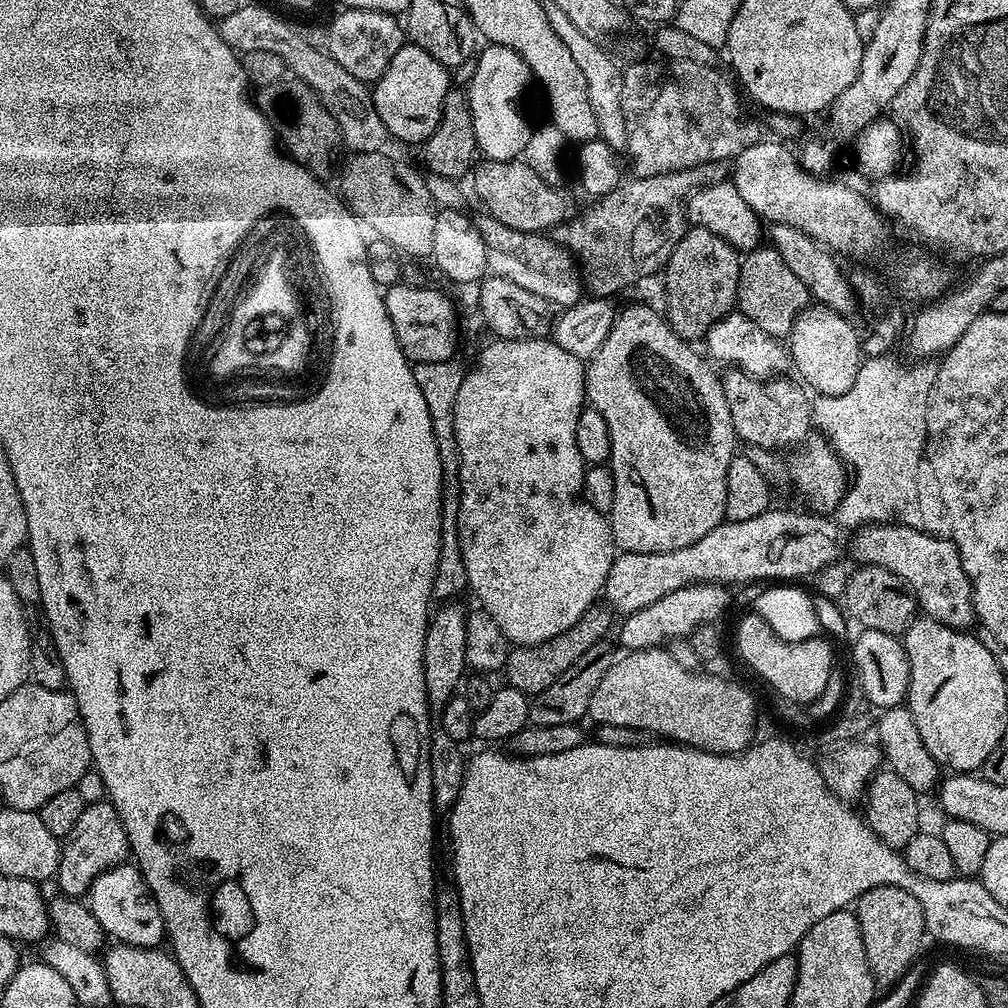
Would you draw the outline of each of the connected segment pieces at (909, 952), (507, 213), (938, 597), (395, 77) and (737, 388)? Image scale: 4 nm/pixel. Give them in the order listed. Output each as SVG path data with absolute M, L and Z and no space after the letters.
M893 884L871 888L854 905L858 926L862 930L862 946L866 946L866 962L877 985L897 984L917 963L916 955L926 941L922 906L914 894Z
M523 159L489 160L475 169L475 176L476 192L488 207L485 208L487 215L493 216L507 228L544 234L573 215L571 198L563 196L555 183L534 174L534 170L530 170Z
M866 523L857 527L852 536L852 556L861 565L873 564L890 570L904 585L908 591L916 597L918 608L927 619L937 620L948 628L961 630L971 629L976 620L976 607L972 604L972 584L968 580L968 574L960 561L960 552L948 540L937 536L931 536L929 532L920 532L906 524L875 524Z
M406 42L394 54L386 74L375 81L372 101L378 110L378 118L386 122L386 130L393 141L405 140L408 144L423 145L434 134L444 109L444 99L450 87L449 69L426 54L417 44Z
M739 370L723 373L726 406L730 406L730 418L734 422L737 437L744 444L753 444L773 450L795 449L804 443L813 431L812 403L803 383L788 378L760 379L747 376Z

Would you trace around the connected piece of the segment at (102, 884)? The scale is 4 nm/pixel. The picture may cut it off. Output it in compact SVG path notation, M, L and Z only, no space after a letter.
M125 862L103 872L93 882L86 900L94 918L98 918L102 930L113 941L135 948L160 948L165 943L164 919L158 910L158 902L153 898L152 891L146 886L144 876L135 863Z

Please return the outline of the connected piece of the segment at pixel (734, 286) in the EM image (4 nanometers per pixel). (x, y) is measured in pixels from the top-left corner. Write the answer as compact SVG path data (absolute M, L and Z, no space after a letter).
M689 227L682 239L676 243L670 254L664 276L664 304L668 307L666 319L673 330L685 340L695 341L695 336L703 337L714 322L718 322L737 307L736 295L738 294L738 278L740 277L741 253L730 246L718 234L712 234L705 228Z

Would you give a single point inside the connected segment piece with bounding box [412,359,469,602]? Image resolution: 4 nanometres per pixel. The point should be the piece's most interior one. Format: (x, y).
(439, 381)

